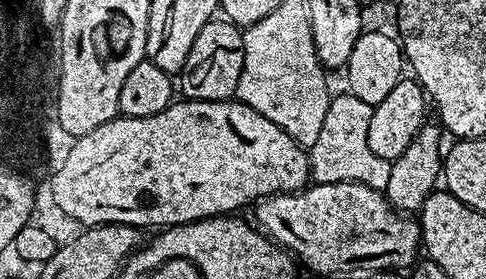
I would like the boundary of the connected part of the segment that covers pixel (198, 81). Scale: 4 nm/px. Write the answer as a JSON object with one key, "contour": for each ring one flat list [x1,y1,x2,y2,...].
{"contour":[[212,18,201,26,193,50,177,76,177,88,188,100,229,100,235,96,243,65,243,34,238,24,226,18]]}

